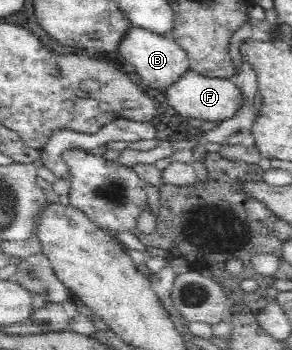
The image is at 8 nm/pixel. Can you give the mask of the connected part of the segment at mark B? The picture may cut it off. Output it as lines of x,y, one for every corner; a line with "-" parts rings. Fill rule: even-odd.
130,23
126,33
118,44
118,53
136,67
138,75
146,85
152,85
158,91
164,91
168,85
172,85
189,68
187,53
176,43
170,35
160,35
149,29
138,27

